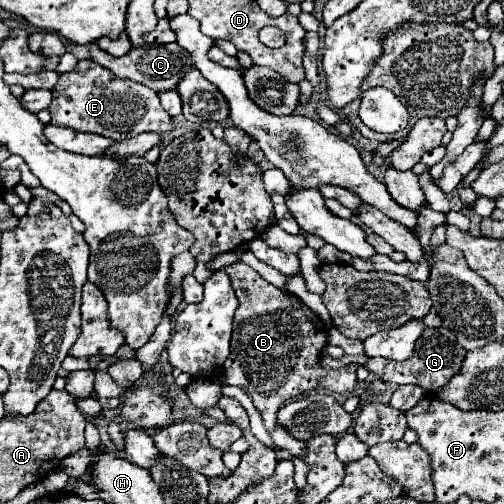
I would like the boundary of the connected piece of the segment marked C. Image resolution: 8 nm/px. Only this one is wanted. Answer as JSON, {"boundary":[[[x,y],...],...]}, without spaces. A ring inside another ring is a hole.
{"boundary":[[[96,43],[90,45],[90,57],[92,61],[96,61],[98,65],[110,69],[114,75],[122,77],[122,79],[132,79],[138,83],[144,83],[146,87],[154,89],[154,91],[168,91],[168,89],[176,89],[178,81],[182,79],[182,75],[192,67],[188,53],[178,45],[178,43],[168,43],[168,45],[144,45],[144,47],[132,47],[124,57],[112,57],[106,51],[102,51],[100,47],[96,47]]]}

